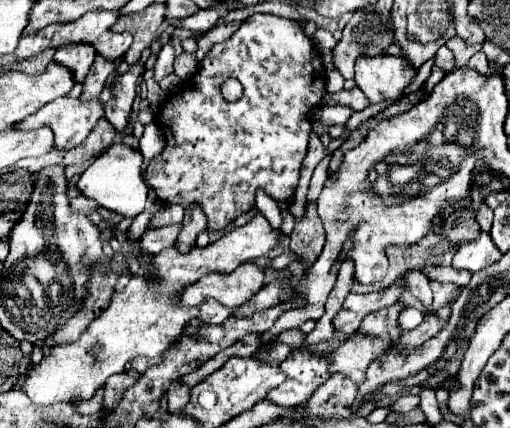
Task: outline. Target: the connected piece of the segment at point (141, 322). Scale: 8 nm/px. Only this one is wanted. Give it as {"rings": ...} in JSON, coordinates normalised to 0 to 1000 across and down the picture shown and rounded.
{"rings":[[[504,502],[480,530],[453,535],[429,563],[414,568],[402,582],[378,577],[371,591],[351,591],[343,577],[324,582],[296,600],[296,614],[304,619],[304,666],[296,661],[296,652],[284,652],[288,643],[280,643],[276,610],[276,624],[257,647],[257,657],[237,680],[225,680],[225,689],[218,689],[210,722],[202,722],[198,736],[182,745],[163,787],[155,787],[147,801],[108,801],[108,811],[100,811],[96,829],[88,829],[76,853],[53,862],[53,876],[45,876],[41,914],[69,946],[171,937],[194,904],[206,900],[206,886],[214,876],[241,871],[249,843],[273,829],[300,839],[324,825],[355,787],[367,755],[390,745],[394,755],[433,759],[457,724],[429,713],[418,699],[394,708],[390,717],[359,717],[351,708],[359,671],[375,666],[375,652],[394,652],[410,638],[453,638],[476,610],[512,600],[531,586],[551,554],[551,540],[535,540],[524,512],[516,502]]]}

